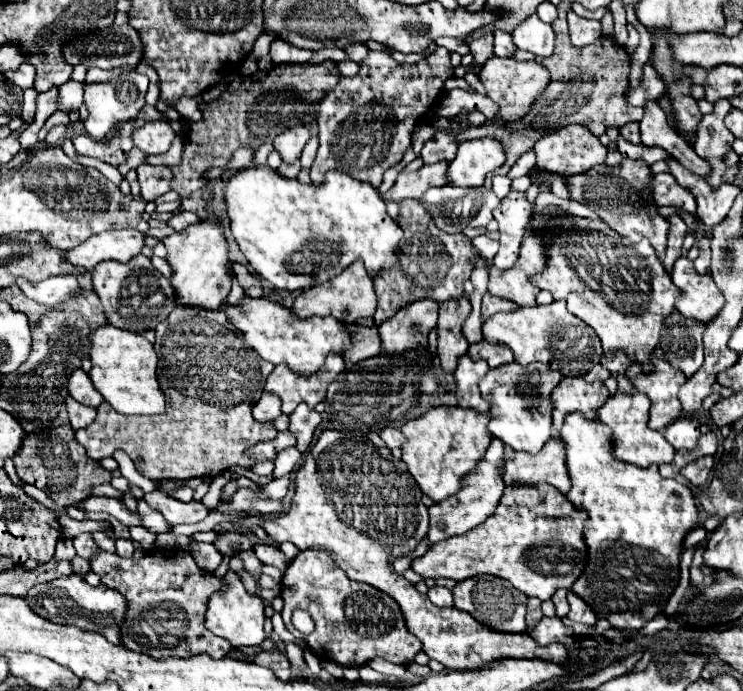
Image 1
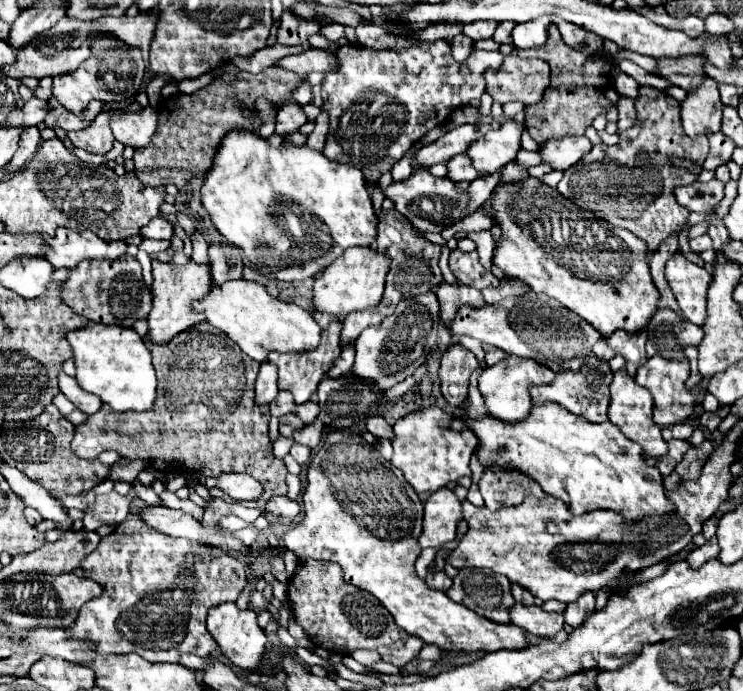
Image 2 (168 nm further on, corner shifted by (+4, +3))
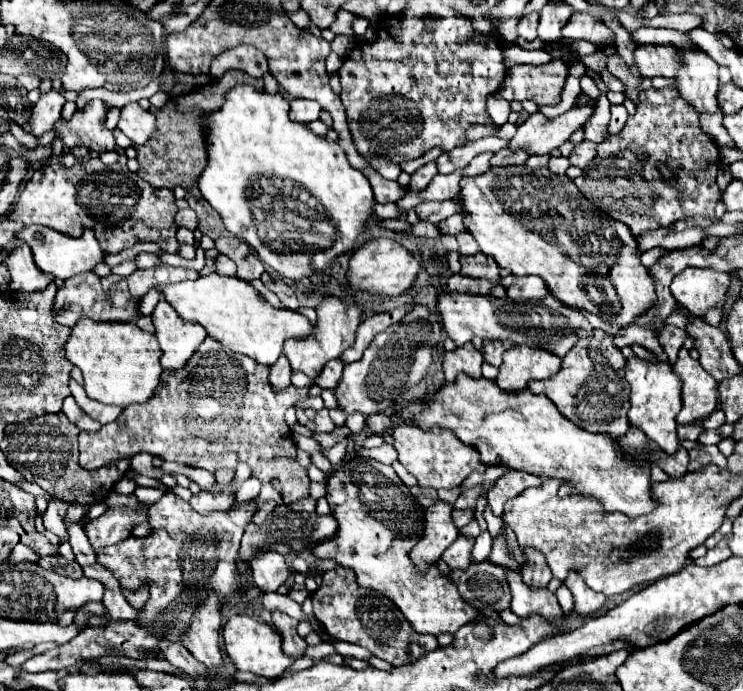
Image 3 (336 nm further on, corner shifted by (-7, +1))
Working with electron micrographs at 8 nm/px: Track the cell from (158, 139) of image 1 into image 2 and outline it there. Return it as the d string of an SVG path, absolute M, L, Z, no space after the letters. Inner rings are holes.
M147 106L137 112L123 112L121 108L111 110L111 132L125 146L149 146L151 136L157 130L157 110Z

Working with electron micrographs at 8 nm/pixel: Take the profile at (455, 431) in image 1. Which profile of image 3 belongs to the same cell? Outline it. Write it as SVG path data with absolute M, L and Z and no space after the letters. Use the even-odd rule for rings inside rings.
M400 424L392 430L392 438L398 460L418 480L422 488L456 488L472 472L484 472L484 464L480 462L480 454L476 452L476 448L464 444L462 440L456 440L456 436L444 428L422 430L414 424Z

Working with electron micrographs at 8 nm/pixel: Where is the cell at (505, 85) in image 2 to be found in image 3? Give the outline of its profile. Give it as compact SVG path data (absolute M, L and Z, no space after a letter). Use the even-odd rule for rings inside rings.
M550 60L542 66L514 66L508 70L500 96L506 100L532 100L536 104L558 104L568 76L568 64Z

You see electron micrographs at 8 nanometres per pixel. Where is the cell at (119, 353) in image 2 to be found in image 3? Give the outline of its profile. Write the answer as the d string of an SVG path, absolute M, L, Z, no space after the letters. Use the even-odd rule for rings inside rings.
M78 320L64 346L66 358L84 374L86 394L102 404L126 408L130 404L144 404L160 384L160 344L154 334L140 330L136 324L108 324Z

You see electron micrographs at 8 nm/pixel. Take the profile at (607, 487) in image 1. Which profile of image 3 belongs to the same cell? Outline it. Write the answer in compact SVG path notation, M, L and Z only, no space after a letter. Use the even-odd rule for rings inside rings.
M460 374L454 384L444 384L430 402L412 404L408 418L424 430L434 426L452 430L464 444L476 446L486 466L496 464L560 480L560 498L574 494L596 498L604 512L624 512L628 516L648 514L656 508L650 466L636 466L624 454L616 436L576 428L544 394L526 390L514 396L500 390L494 380L472 380Z

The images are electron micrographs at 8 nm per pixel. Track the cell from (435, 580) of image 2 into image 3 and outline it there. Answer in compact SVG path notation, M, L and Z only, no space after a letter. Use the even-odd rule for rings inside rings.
M460 534L456 542L448 548L448 552L444 552L442 560L448 564L450 570L466 570L470 566L472 546L474 546L474 538L466 538Z

